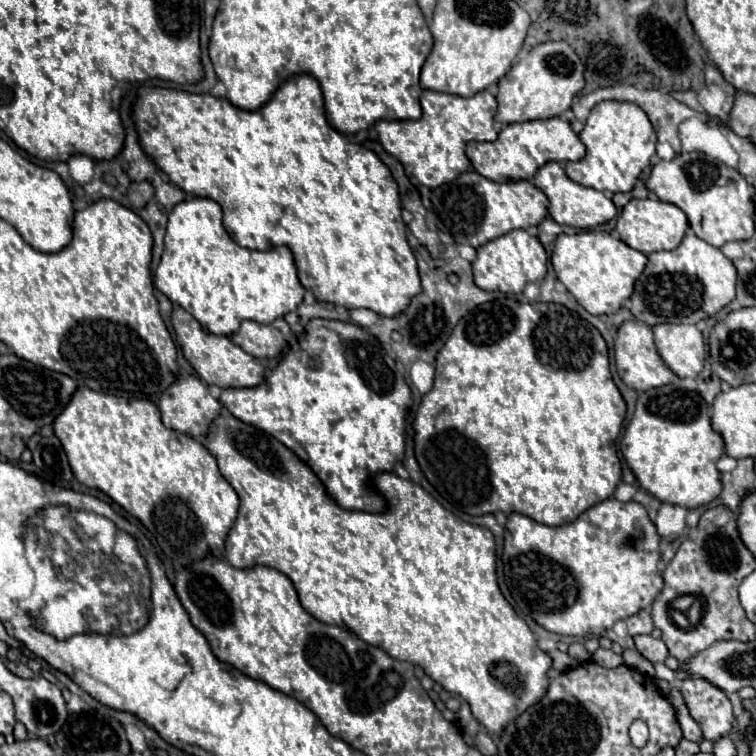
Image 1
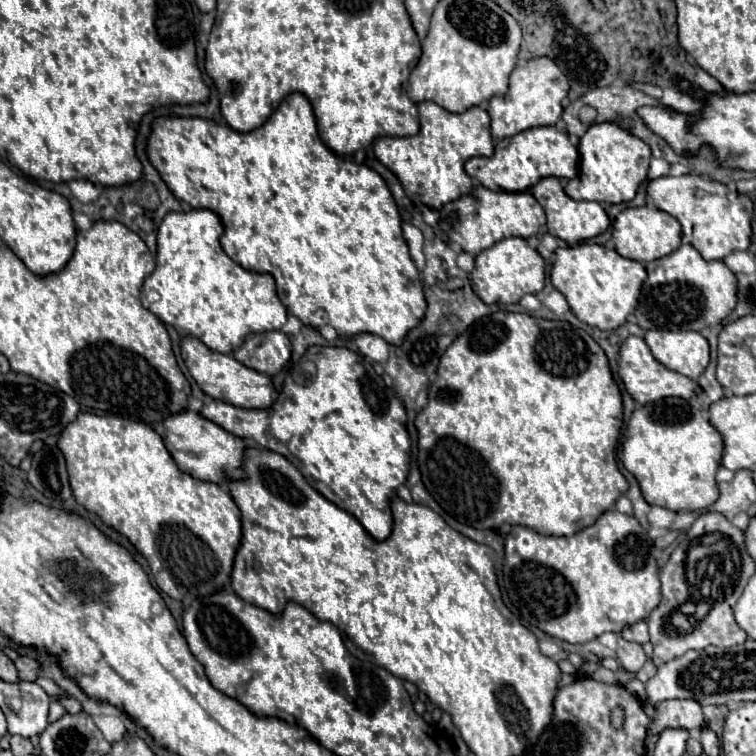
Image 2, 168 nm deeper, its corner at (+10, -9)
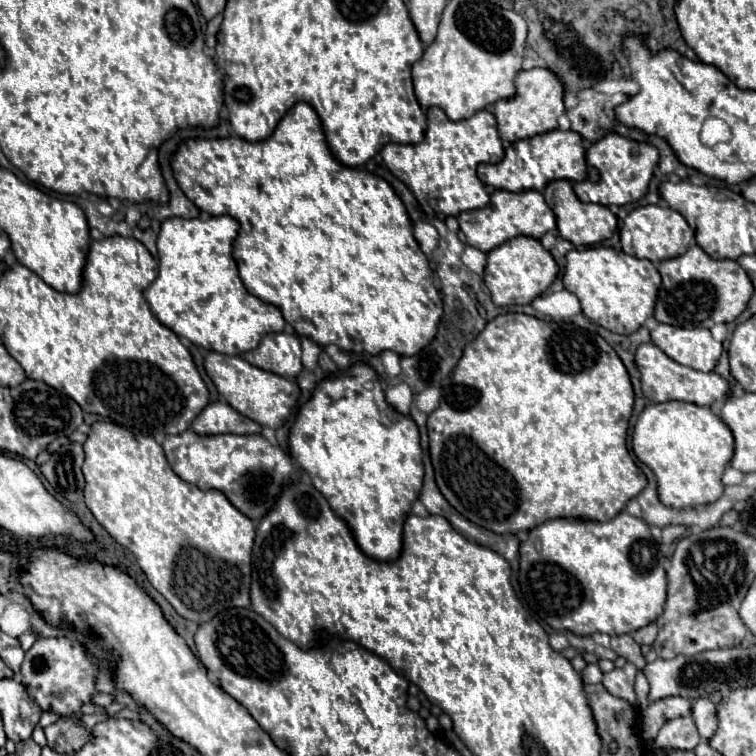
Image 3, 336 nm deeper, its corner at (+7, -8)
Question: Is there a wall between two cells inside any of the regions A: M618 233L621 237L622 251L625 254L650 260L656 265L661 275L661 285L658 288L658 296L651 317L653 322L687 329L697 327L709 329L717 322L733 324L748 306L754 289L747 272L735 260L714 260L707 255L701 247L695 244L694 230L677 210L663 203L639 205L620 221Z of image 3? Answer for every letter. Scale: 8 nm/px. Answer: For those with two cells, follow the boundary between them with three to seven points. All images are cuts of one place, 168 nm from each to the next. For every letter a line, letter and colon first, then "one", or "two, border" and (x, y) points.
A: two, border (694, 244), (679, 255), (661, 260), (657, 265)

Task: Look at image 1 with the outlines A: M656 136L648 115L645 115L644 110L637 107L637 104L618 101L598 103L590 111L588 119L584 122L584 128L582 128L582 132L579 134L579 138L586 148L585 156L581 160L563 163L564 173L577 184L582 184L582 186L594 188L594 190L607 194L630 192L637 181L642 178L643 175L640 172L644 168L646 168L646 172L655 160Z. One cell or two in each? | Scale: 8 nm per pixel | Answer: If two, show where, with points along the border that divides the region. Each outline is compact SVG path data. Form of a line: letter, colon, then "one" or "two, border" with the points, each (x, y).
A: one

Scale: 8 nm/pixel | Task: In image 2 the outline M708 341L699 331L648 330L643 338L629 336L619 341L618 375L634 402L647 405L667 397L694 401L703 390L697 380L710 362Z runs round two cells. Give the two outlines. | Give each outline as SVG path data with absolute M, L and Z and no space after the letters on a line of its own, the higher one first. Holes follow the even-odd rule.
M655 329L645 331L643 338L658 362L694 381L710 362L709 342L702 332Z
M629 336L625 340L619 341L619 363L618 375L624 383L624 388L633 397L634 402L640 405L647 405L659 399L667 397L680 397L694 401L703 390L694 379L689 379L686 375L681 375L677 371L667 369L665 365L658 362L650 352L650 347L646 344L646 340L637 336Z

